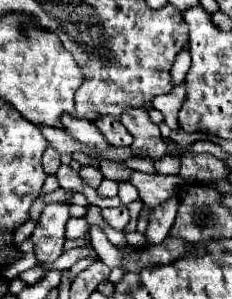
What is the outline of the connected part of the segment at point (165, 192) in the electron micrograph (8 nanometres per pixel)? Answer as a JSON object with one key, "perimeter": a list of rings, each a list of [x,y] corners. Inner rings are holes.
{"perimeter":[[[132,172],[130,182],[136,186],[146,210],[152,210],[154,206],[162,204],[164,200],[176,196],[180,186],[184,184],[184,180],[180,176],[142,174],[142,172]]]}

